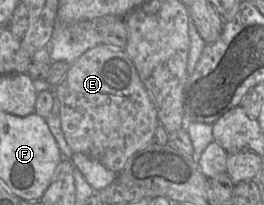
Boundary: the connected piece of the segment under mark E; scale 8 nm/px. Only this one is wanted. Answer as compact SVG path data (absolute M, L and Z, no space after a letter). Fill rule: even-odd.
M99 44L92 49L87 50L83 53L73 64L71 64L70 69L64 78L64 80L58 84L54 89L54 94L60 103L60 119L61 127L66 139L67 144L71 148L72 152L84 153L99 162L101 162L105 167L118 173L126 164L127 160L137 151L145 148L154 140L155 130L159 124L156 109L151 100L150 94L146 90L144 84L142 83L138 72L129 59L125 52L125 49L112 48L104 44Z

